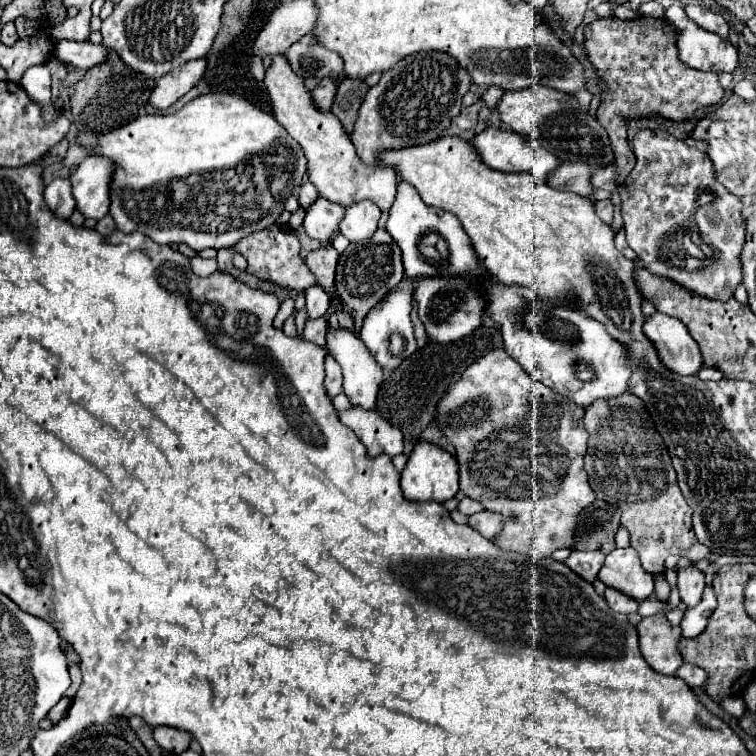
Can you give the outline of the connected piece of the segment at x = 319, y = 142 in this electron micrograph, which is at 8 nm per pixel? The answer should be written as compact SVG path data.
M284 55L272 57L272 67L266 71L264 85L272 99L274 117L288 131L288 135L296 139L298 145L304 149L304 155L308 159L308 171L306 171L308 179L314 183L314 187L322 197L340 203L344 207L364 199L374 201L382 211L388 211L392 207L392 201L396 197L396 185L398 185L396 171L382 165L362 163L352 141L342 131L338 117L334 117L330 111L322 113L314 107L310 99L310 91L304 87L302 77L298 77L290 69Z

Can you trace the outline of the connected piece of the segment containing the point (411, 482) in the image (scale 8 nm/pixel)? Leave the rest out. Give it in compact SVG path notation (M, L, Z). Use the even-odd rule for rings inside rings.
M420 441L414 447L414 451L412 451L404 471L402 471L400 487L402 487L404 497L408 501L436 501L436 503L444 503L444 501L452 499L458 493L458 463L456 463L456 459L450 453L446 453L438 445Z

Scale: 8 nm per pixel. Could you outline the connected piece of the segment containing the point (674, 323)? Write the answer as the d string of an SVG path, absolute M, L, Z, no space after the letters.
M656 311L654 315L644 317L642 331L654 343L654 349L668 369L678 375L698 373L702 367L702 355L698 343L690 337L682 321Z

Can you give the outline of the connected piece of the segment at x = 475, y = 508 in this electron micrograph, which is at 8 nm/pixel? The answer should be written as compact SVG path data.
M464 497L464 499L458 503L458 511L464 513L464 515L472 515L472 513L484 511L484 507L482 507L478 501L472 501L470 497Z

